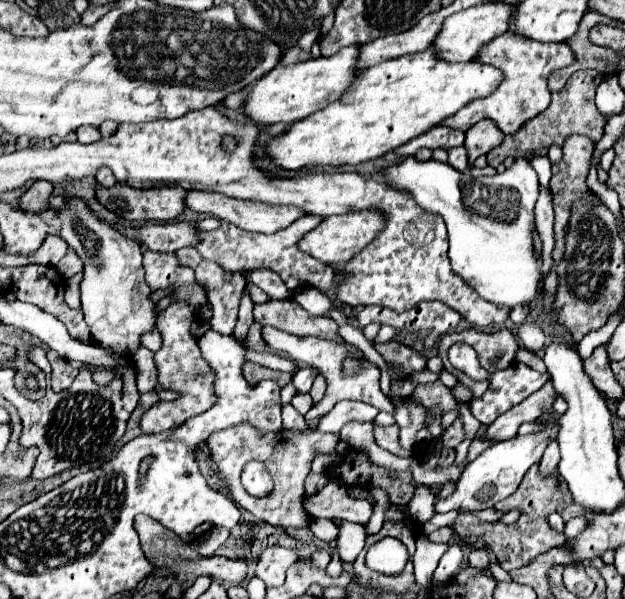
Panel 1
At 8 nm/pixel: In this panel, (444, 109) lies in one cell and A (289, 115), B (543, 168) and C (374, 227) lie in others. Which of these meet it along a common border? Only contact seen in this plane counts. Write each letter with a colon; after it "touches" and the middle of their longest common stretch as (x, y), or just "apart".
A: touches (330, 101)
B: apart
C: apart

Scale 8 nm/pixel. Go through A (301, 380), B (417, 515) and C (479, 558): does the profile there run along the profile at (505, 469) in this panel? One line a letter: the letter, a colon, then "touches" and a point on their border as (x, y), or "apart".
A: apart
B: touches (433, 506)
C: apart

